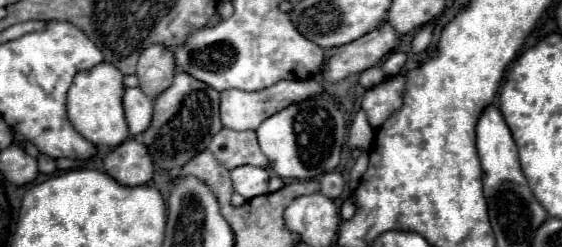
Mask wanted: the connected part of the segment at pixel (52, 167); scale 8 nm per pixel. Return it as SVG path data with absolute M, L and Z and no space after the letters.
M39 155L39 173L45 173L45 175L57 173L55 159L53 157L47 157L47 155Z

